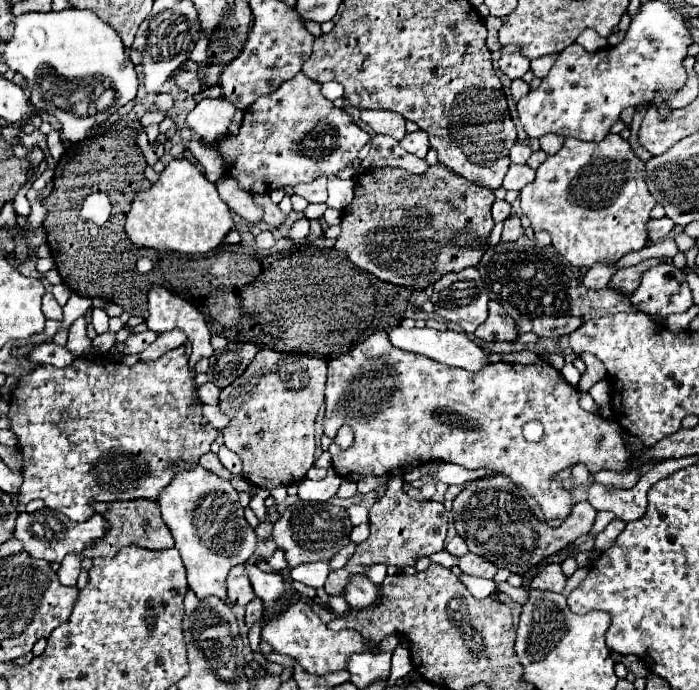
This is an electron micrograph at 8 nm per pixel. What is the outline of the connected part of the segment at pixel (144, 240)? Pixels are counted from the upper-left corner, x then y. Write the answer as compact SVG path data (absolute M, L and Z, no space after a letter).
M185 158L171 160L159 182L141 192L127 214L125 232L137 246L153 250L173 250L183 254L205 254L215 250L233 230L229 206L219 198L217 186Z

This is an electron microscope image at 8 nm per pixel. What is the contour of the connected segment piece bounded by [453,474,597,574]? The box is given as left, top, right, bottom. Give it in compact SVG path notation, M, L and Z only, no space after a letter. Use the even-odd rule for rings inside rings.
M499 474L471 482L453 502L455 530L463 540L467 540L469 550L477 556L483 556L497 568L511 570L513 574L525 574L543 558L565 548L575 538L589 534L595 514L597 512L589 502L579 502L559 528L551 528L529 512L523 490L517 488L507 476Z

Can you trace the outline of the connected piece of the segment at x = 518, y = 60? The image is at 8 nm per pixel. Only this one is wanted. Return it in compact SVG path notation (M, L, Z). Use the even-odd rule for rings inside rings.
M505 54L499 58L499 70L505 72L511 80L521 78L529 70L529 64L529 58L525 58L523 54Z

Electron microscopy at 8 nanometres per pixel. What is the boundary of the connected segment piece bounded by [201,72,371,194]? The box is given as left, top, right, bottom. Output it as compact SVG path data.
M299 72L293 80L287 80L281 84L281 88L269 96L261 96L245 110L239 134L227 134L221 140L207 142L201 140L205 146L215 148L223 162L227 176L235 178L239 182L239 188L251 194L269 194L277 188L295 186L301 182L311 182L319 176L337 174L345 168L351 168L357 160L359 150L371 140L371 134L361 130L353 118L343 110L337 108L329 98L321 94L321 84L307 78L303 72Z

